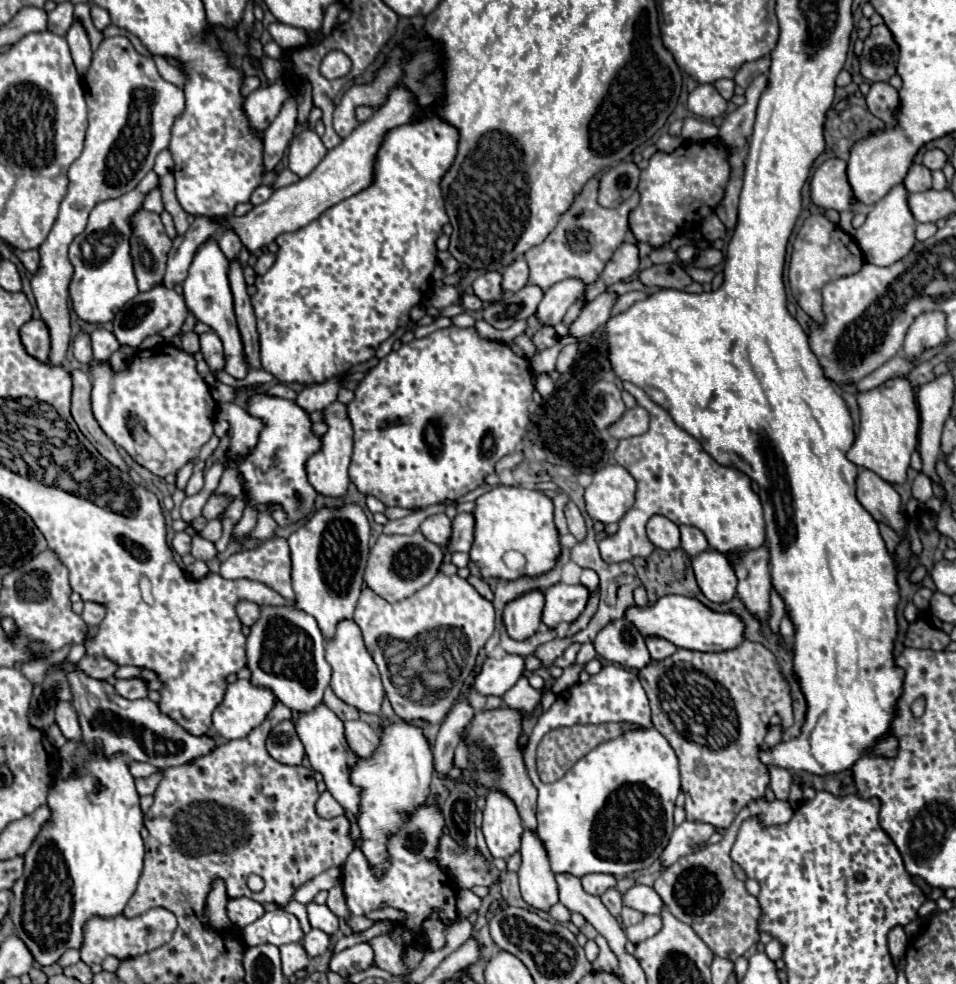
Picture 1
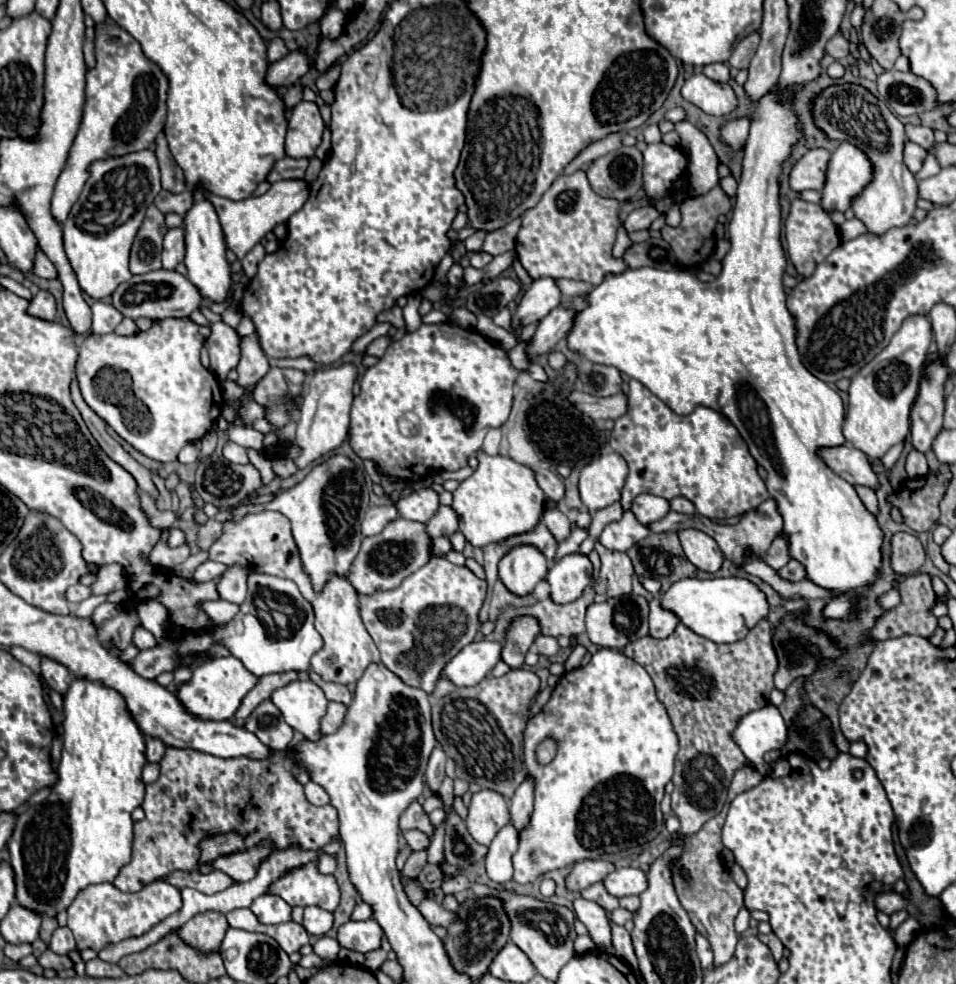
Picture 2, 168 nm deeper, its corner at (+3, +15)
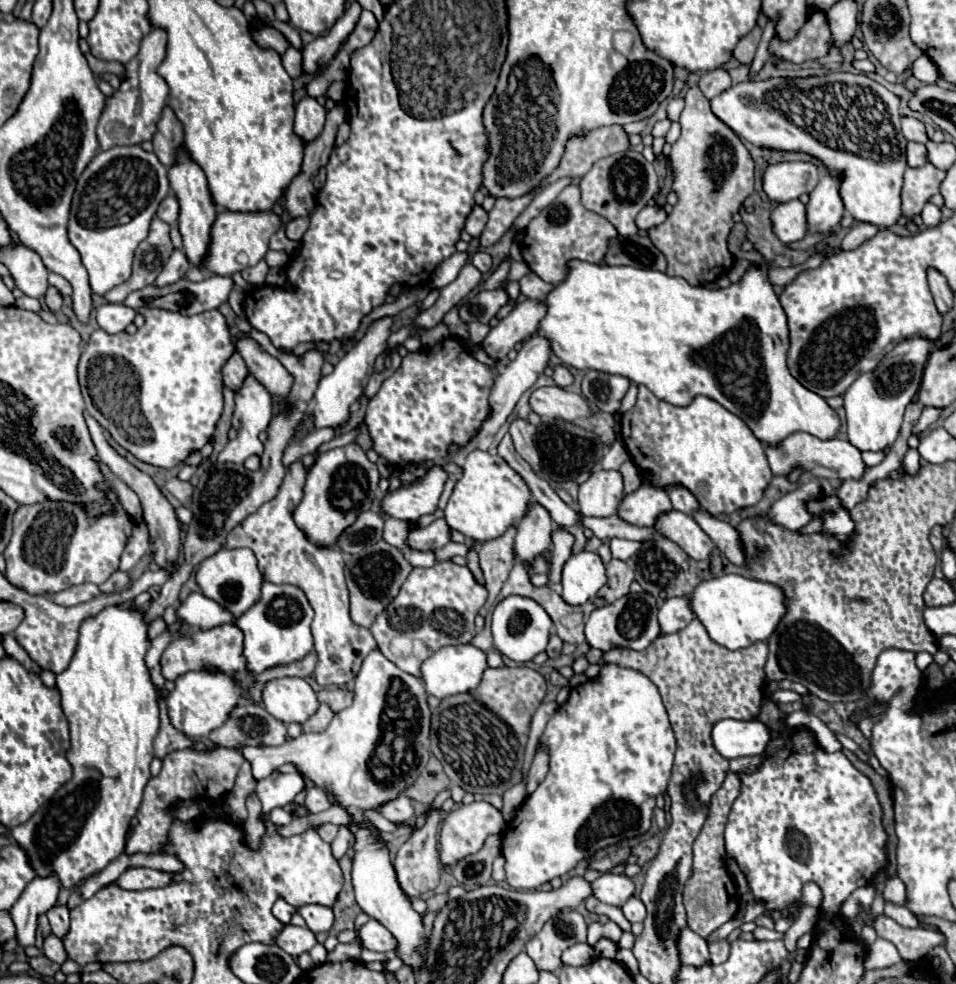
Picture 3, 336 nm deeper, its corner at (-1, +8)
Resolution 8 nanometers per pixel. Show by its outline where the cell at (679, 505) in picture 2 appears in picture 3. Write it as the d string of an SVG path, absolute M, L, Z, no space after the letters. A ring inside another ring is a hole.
M681 484L669 486L669 488L667 488L667 494L669 494L671 502L673 502L673 508L675 508L675 510L679 510L679 512L691 514L693 510L697 510L697 508L699 508L697 498L695 498L695 496L685 488L685 486L681 486Z

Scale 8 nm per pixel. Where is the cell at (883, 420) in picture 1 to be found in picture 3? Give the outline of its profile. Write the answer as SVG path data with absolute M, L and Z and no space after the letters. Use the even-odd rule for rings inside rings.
M907 338L899 342L889 354L883 356L879 366L859 378L843 394L843 408L847 414L849 442L859 450L881 452L891 446L899 436L905 406L913 400L921 386L925 362L931 354L931 342L925 338Z

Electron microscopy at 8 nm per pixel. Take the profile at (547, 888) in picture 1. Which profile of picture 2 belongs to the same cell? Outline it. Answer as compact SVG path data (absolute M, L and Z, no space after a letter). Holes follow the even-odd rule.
M527 777L515 791L511 799L511 823L515 829L521 829L525 821L529 821L529 813L533 813L533 781Z

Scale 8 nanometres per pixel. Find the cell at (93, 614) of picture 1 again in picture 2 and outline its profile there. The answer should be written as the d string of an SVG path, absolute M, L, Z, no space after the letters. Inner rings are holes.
M115 563L101 567L95 577L97 579L91 585L93 595L109 595L113 591L119 591L119 589L125 589L127 587L125 571L121 569L121 565L115 565Z

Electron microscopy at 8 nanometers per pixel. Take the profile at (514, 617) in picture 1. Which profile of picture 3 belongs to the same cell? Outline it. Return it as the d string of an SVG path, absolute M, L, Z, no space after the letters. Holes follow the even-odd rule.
M531 502L525 516L517 522L517 536L515 536L515 552L523 564L537 558L541 552L551 548L551 532L553 520L541 504Z

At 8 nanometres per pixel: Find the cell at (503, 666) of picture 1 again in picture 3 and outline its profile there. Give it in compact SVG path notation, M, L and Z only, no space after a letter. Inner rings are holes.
M461 644L461 646L445 646L439 648L433 656L423 660L421 664L421 680L425 686L425 692L437 698L447 698L461 692L471 692L481 682L483 670L487 668L485 652L475 648L473 644Z

